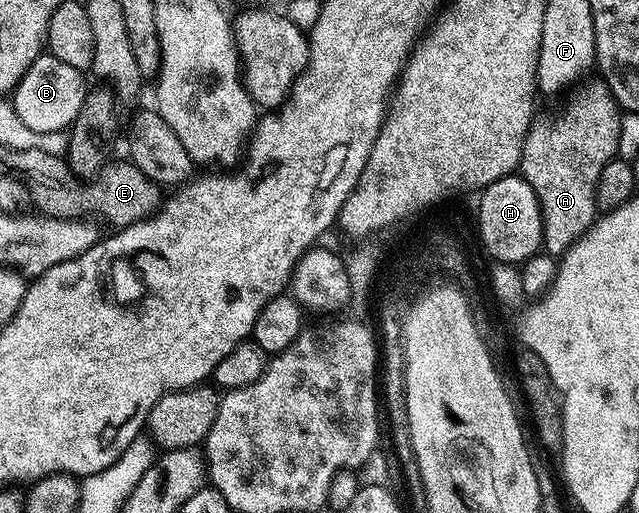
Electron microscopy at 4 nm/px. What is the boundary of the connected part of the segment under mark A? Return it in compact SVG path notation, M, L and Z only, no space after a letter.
M603 81L581 86L572 104L553 123L533 122L524 138L519 174L534 189L544 218L543 250L563 257L598 218L596 186L606 165L620 149L622 110Z

